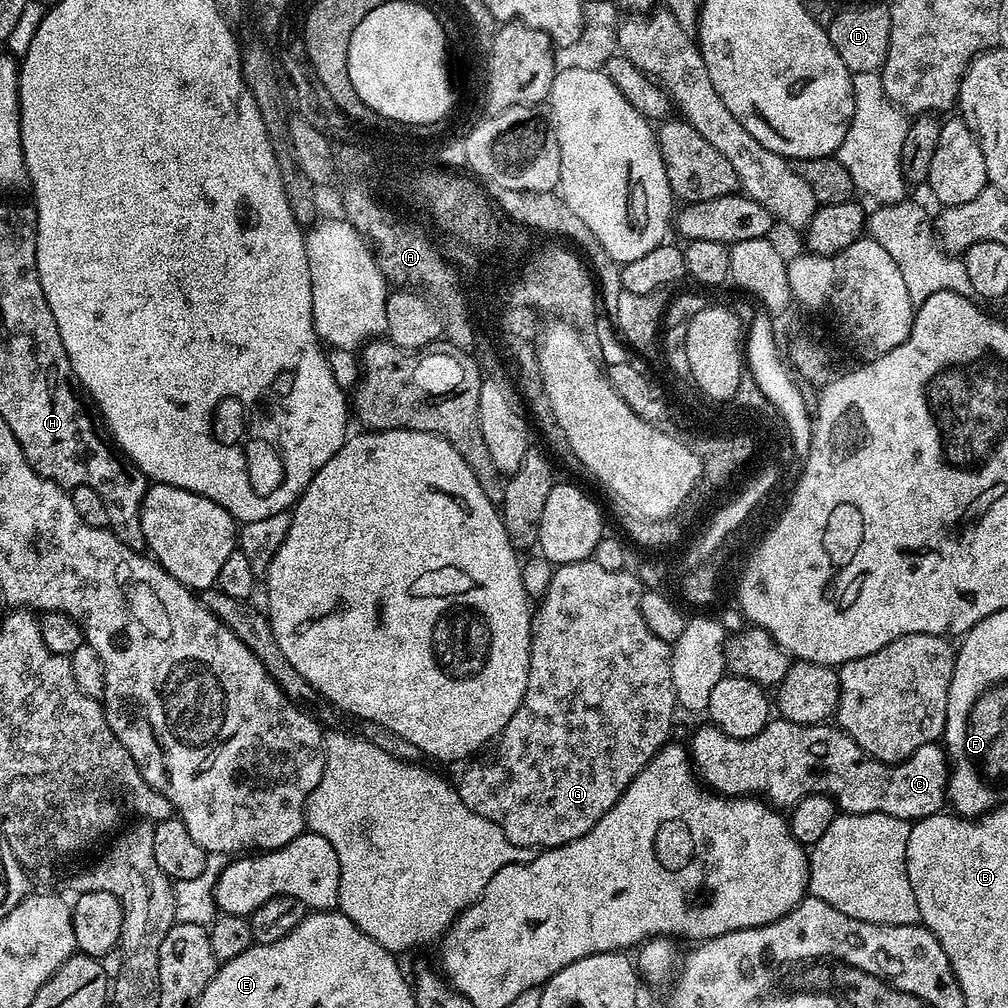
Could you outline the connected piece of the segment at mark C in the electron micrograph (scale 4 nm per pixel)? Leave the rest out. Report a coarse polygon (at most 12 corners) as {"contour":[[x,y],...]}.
{"contour":[[711,722],[697,777],[788,810],[821,792],[849,816],[909,822],[945,807],[939,743],[883,764],[828,722]]}

